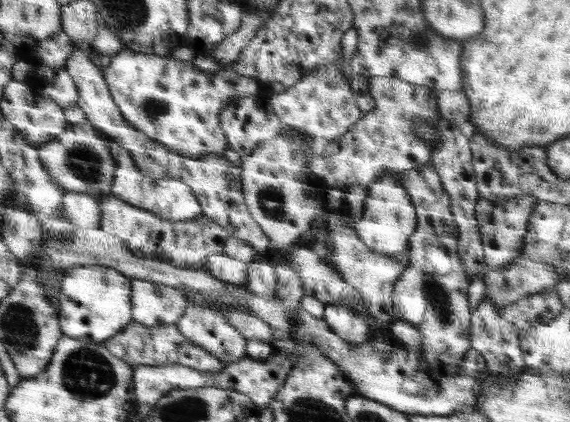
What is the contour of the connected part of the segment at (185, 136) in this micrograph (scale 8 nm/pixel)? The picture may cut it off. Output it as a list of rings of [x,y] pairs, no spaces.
[[[123,49],[111,57],[110,64],[101,69],[110,94],[122,116],[148,138],[183,156],[220,156],[229,149],[229,138],[220,123],[220,114],[238,97],[252,97],[261,91],[254,77],[240,75],[230,68],[221,69],[215,75],[198,70],[191,61],[182,61],[164,55]]]

